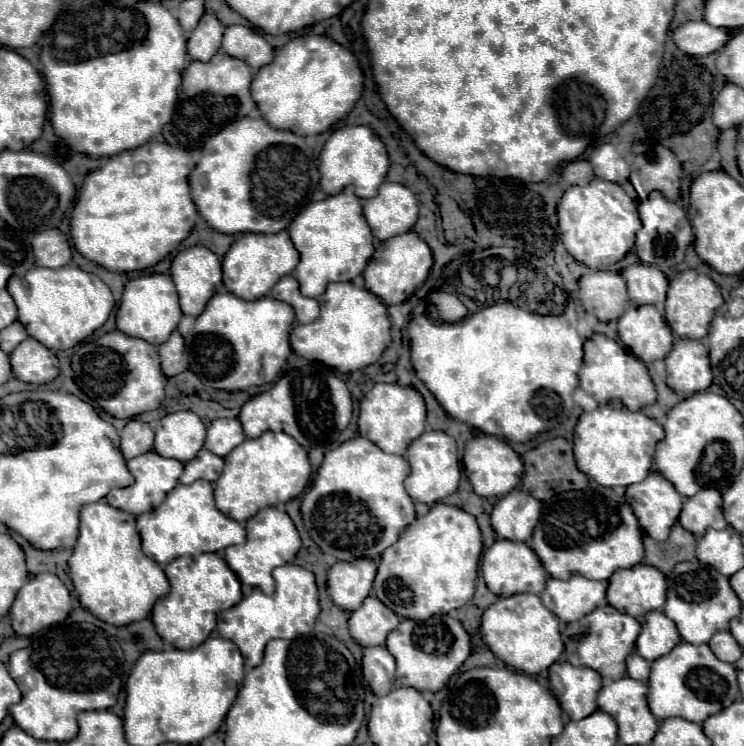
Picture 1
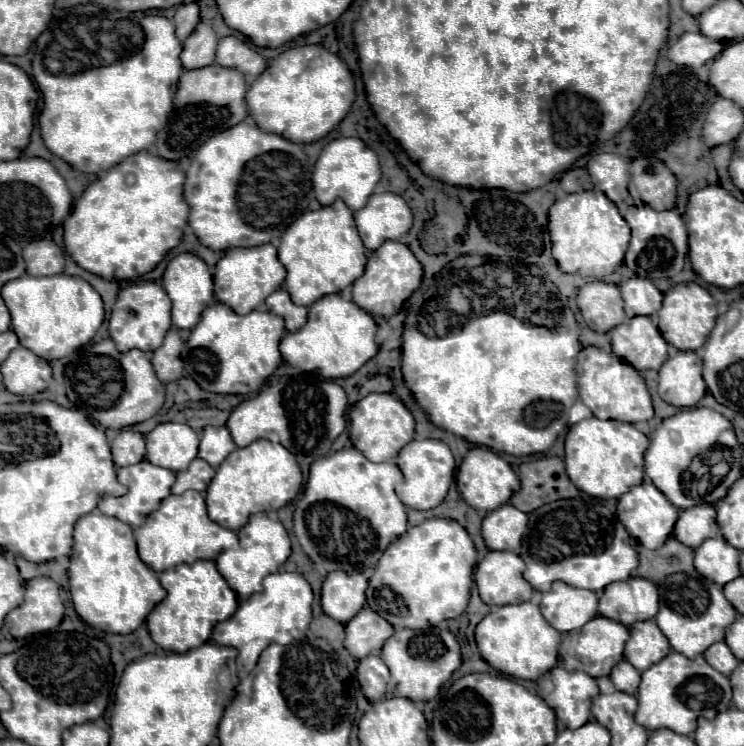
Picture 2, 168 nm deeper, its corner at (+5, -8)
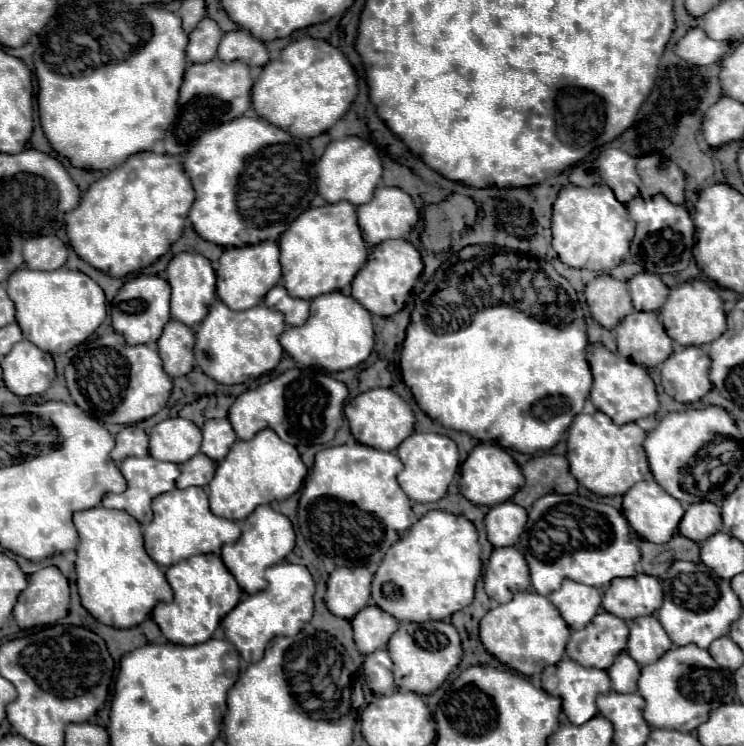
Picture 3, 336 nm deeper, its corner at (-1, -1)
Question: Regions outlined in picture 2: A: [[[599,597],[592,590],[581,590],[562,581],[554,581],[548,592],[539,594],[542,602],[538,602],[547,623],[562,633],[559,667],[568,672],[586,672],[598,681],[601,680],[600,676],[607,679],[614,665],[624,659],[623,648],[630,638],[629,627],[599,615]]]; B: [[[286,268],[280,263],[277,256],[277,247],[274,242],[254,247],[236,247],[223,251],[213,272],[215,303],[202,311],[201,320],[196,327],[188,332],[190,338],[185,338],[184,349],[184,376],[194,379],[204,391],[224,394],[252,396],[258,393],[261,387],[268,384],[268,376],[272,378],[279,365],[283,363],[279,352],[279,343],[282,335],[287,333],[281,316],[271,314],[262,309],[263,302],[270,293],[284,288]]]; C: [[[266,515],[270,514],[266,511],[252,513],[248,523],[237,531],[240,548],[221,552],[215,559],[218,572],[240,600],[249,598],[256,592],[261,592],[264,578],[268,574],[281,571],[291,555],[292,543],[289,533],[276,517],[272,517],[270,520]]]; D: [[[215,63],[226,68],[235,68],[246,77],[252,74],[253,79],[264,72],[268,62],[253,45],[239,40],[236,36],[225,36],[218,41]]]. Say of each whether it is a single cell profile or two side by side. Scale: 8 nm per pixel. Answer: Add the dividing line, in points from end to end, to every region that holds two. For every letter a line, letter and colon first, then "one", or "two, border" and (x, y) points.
A: two, border (598, 615), (588, 620), (580, 628), (565, 631), (562, 634)
B: two, border (216, 301), (220, 301), (239, 314), (245, 314), (256, 308), (261, 308)
C: one
D: one

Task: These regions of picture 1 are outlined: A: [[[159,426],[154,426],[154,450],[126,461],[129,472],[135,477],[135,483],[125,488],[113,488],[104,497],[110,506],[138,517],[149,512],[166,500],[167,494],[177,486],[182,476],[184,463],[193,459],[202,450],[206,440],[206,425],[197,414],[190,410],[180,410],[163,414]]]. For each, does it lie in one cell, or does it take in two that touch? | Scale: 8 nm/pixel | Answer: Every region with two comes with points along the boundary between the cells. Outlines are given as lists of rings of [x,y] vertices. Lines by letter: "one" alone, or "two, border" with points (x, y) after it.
A: two, border (154, 448), (164, 457), (173, 457), (184, 462)

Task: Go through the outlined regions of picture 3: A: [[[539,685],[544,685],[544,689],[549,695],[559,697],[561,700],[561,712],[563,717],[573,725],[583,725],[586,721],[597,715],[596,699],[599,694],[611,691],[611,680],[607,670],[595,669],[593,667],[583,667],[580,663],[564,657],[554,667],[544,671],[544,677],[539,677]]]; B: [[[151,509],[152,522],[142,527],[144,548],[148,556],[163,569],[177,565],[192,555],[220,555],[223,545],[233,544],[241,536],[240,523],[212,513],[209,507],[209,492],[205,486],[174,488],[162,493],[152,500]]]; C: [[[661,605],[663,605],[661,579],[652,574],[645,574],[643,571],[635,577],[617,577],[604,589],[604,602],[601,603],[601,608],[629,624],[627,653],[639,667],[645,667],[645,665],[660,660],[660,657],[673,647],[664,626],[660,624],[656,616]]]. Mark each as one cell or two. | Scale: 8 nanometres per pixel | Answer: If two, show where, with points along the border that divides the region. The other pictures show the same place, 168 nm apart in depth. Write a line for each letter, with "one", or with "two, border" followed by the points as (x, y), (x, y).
A: one
B: one
C: two, border (655, 614), (636, 616), (628, 623)

